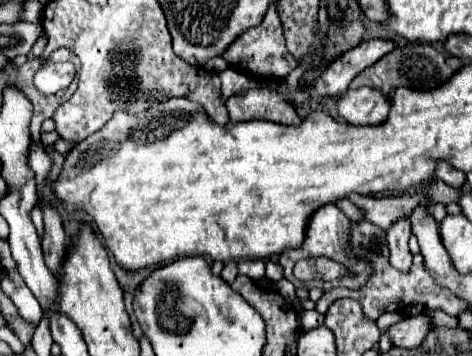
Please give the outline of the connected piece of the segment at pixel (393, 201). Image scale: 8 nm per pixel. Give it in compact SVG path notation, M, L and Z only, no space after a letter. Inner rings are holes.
M349 194L349 200L363 212L367 222L373 222L387 230L397 218L411 216L413 208L419 204L427 204L429 198L425 194L401 194L401 196L359 196Z

